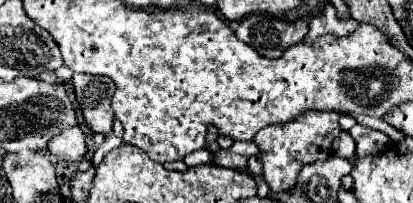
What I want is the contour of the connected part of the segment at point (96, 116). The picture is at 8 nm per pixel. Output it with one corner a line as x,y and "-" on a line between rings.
73,74
71,82
91,130
99,134
109,134
113,126
111,98
115,92
115,82
111,82
111,78
107,76
91,74

